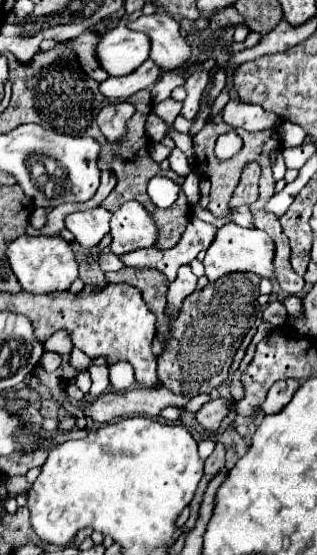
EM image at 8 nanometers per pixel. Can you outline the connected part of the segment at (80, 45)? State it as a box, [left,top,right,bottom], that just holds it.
[69,32,107,82]

